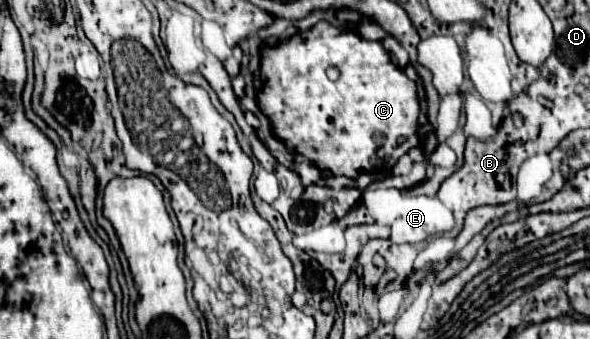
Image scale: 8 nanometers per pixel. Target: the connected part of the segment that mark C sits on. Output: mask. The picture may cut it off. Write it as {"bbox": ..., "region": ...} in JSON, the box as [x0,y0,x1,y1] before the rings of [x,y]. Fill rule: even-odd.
{"bbox":[259,21,419,179],"region":[[[323,21],[277,47],[265,47],[261,51],[261,77],[263,89],[259,93],[259,107],[271,119],[275,135],[285,141],[289,151],[307,157],[321,171],[327,169],[333,175],[357,179],[361,173],[389,169],[401,155],[419,145],[419,99],[415,83],[391,61],[391,55],[379,41],[361,39],[351,31],[341,31]],[[329,67],[339,69],[337,81],[329,81],[325,73]],[[329,117],[333,117],[335,123],[329,123]]]}

